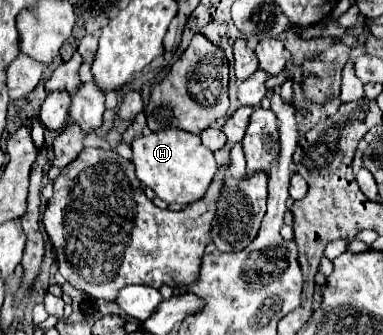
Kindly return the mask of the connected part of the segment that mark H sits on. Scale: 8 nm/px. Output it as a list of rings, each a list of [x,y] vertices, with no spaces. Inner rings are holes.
[[[166,128],[152,132],[148,136],[134,138],[132,162],[136,166],[136,176],[144,186],[152,188],[160,200],[168,204],[178,202],[182,206],[202,198],[218,170],[214,154],[202,146],[200,138],[178,128]]]

